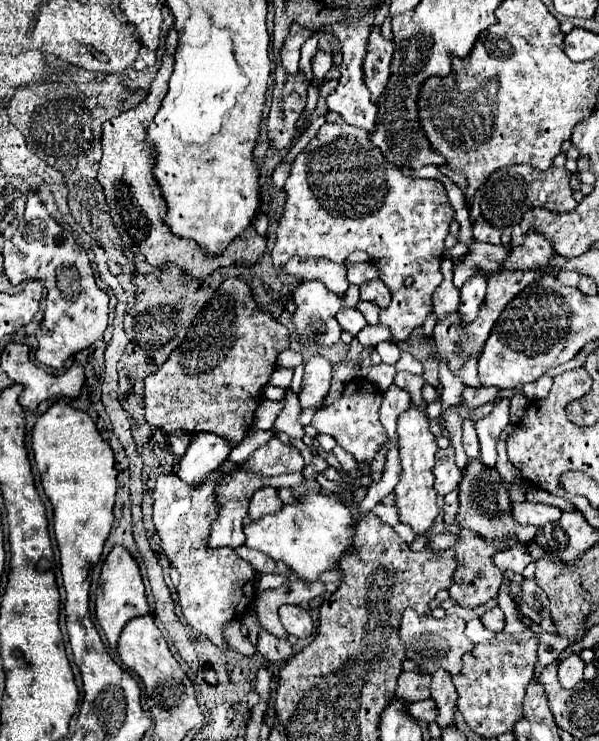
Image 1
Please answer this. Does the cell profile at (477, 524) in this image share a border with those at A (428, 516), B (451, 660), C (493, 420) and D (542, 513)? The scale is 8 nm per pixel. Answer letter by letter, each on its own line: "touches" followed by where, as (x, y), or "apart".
A: apart
B: apart
C: touches (485, 463)
D: touches (517, 520)

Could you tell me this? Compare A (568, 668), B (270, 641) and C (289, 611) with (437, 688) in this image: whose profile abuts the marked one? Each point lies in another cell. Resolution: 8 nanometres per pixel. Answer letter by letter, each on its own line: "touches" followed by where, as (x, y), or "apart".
A: apart
B: apart
C: apart

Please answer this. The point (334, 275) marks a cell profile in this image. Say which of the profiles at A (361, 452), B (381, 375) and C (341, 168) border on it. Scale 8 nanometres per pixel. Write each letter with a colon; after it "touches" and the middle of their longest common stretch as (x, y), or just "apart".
A: apart
B: apart
C: touches (310, 257)

